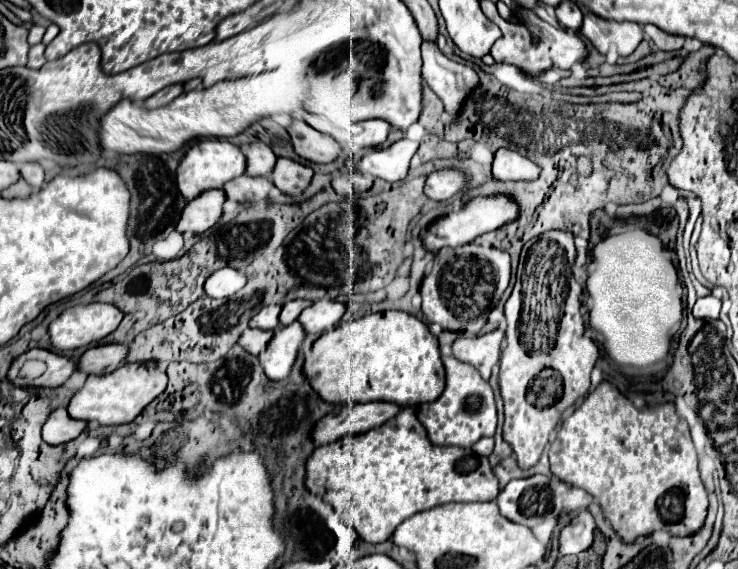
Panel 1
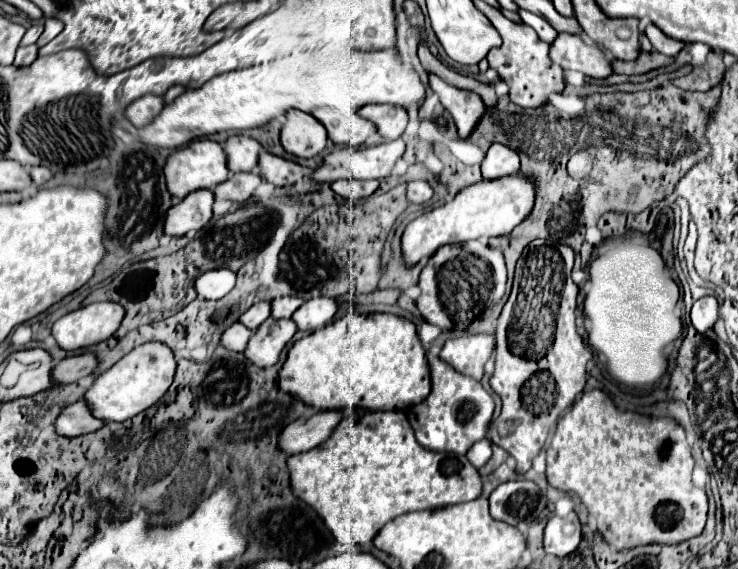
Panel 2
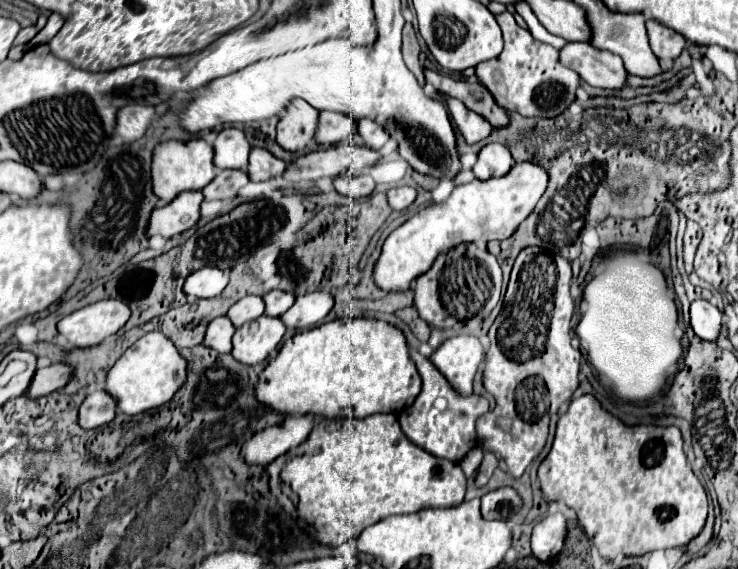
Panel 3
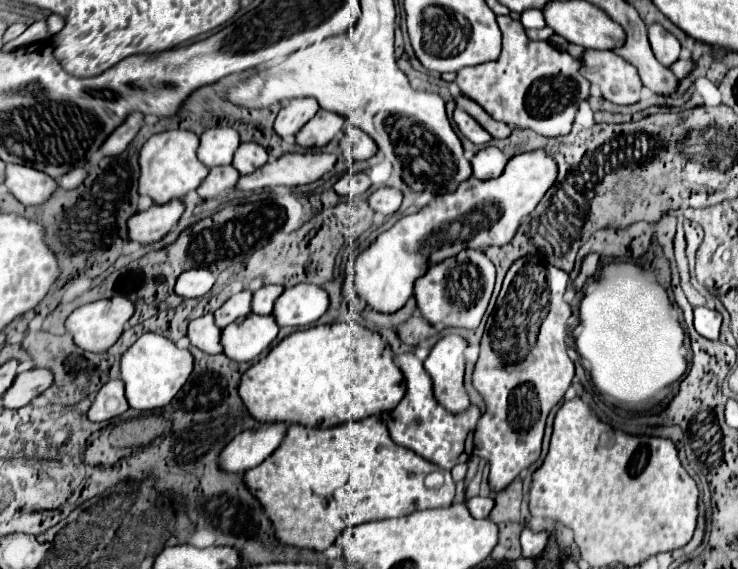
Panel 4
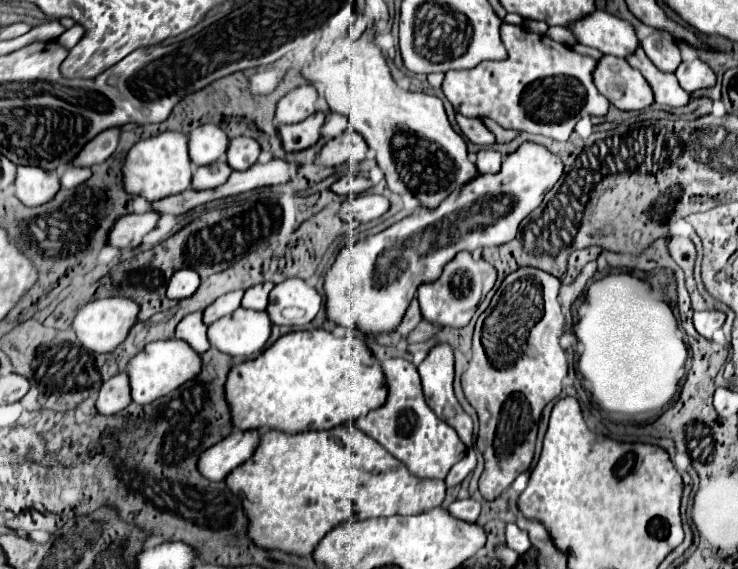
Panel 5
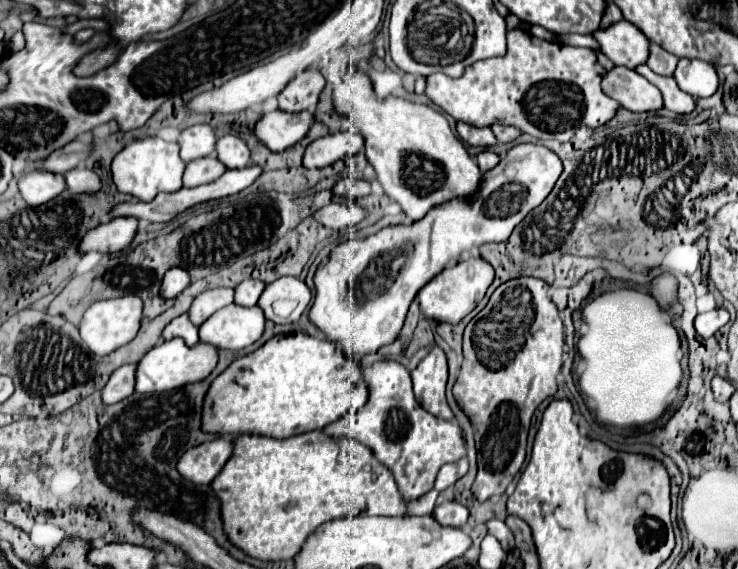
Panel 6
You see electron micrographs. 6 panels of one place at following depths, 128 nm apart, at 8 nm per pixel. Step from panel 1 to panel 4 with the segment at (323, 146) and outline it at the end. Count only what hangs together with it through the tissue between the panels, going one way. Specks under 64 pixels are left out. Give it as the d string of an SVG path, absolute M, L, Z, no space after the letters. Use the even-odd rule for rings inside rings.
M292 98L288 104L284 104L276 116L274 130L278 136L294 136L316 112L320 110L316 98Z

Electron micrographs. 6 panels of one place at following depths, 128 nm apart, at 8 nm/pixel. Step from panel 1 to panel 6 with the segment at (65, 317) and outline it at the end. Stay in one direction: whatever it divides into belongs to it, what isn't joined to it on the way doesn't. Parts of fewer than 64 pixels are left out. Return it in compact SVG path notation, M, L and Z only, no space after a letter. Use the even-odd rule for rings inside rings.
M128 294L122 298L94 302L84 314L84 320L80 324L80 336L94 354L106 356L116 348L120 348L122 344L128 344L138 334L140 318L142 318L142 300L138 296Z

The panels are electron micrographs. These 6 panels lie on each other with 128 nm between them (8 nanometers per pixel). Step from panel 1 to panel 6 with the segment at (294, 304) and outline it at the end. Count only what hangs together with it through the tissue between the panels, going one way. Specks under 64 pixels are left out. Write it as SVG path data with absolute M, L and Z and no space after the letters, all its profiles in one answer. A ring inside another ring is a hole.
M242 280L236 288L234 288L234 304L240 304L240 306L254 306L264 290L264 282L260 280Z

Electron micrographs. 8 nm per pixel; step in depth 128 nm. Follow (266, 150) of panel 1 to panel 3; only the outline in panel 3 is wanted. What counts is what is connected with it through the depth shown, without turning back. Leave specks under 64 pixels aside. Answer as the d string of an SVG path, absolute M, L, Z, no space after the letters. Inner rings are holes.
M224 128L218 132L214 140L214 164L216 168L236 168L246 170L248 166L248 152L250 144L242 130L238 128Z

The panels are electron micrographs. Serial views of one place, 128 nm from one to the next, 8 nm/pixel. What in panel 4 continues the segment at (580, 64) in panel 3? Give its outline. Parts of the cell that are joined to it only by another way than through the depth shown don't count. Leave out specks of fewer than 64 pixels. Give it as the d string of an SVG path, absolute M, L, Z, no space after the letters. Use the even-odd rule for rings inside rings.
M586 50L582 64L584 76L600 88L606 100L620 106L640 102L640 76L622 56L610 50Z

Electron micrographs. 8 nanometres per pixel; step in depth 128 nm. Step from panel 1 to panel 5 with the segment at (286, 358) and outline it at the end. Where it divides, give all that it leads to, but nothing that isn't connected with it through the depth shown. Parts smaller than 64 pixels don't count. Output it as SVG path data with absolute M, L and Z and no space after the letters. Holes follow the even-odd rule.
M236 308L236 312L208 326L208 340L224 354L248 358L264 348L270 328L268 312Z

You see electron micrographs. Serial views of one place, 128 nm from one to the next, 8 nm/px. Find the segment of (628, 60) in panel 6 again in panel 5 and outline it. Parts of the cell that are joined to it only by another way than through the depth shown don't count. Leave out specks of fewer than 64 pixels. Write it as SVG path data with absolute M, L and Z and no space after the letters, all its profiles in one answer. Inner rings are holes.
M596 10L568 28L578 36L580 44L598 48L602 54L628 58L640 46L634 26L604 10Z

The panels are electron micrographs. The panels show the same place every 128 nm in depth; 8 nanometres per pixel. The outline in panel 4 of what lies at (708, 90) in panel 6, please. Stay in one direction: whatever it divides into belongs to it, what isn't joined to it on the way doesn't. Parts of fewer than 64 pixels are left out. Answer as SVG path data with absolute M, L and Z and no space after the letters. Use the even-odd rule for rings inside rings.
M680 58L676 64L672 64L672 68L670 68L670 70L676 74L676 78L678 78L678 80L682 80L682 78L686 78L686 76L694 70L694 66L696 66L696 62L694 62L692 58L686 58L686 60L684 60L684 58Z

